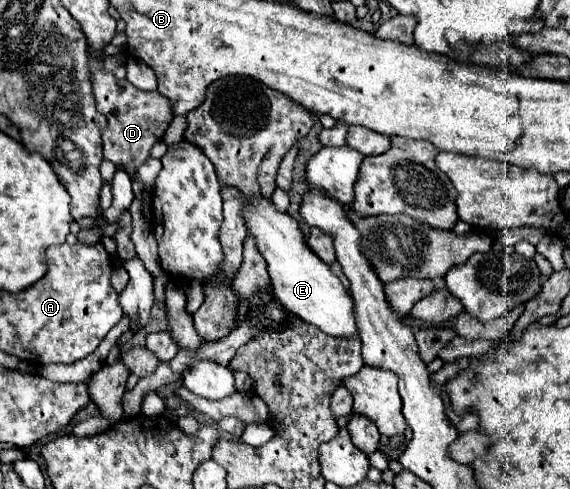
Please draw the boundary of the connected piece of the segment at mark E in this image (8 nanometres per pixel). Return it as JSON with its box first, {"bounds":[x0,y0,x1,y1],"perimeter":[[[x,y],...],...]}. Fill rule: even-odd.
{"bounds":[245,198,359,338],"perimeter":[[[245,198],[245,224],[247,230],[255,236],[257,248],[267,260],[267,270],[271,276],[271,284],[279,302],[305,320],[307,324],[317,326],[321,332],[333,338],[353,338],[359,336],[359,328],[353,314],[353,296],[341,280],[331,272],[323,260],[319,260],[311,248],[307,248],[303,232],[299,230],[297,222],[283,212],[277,212],[271,200]]]}

